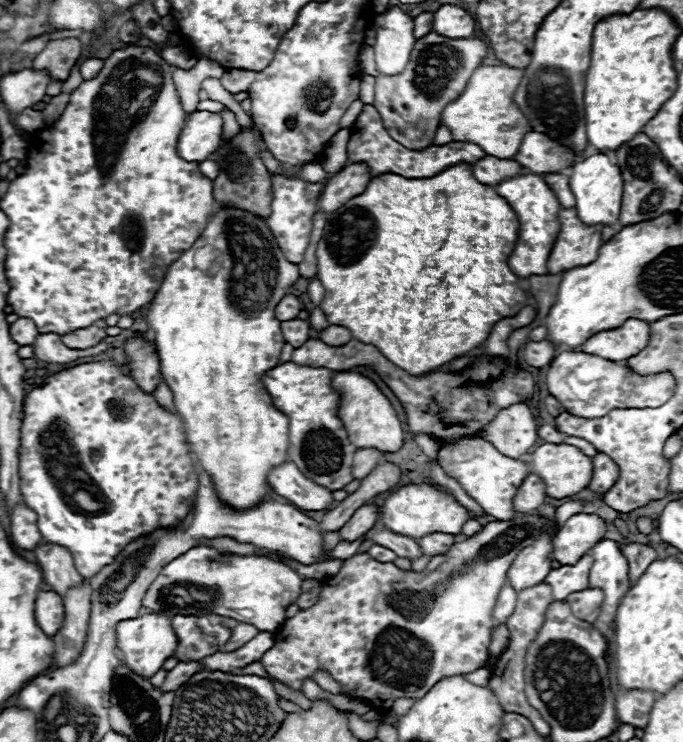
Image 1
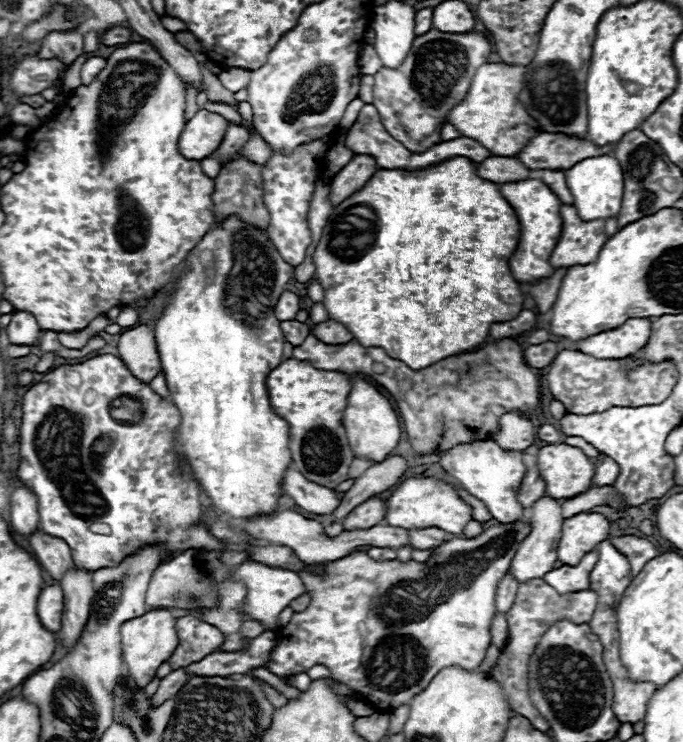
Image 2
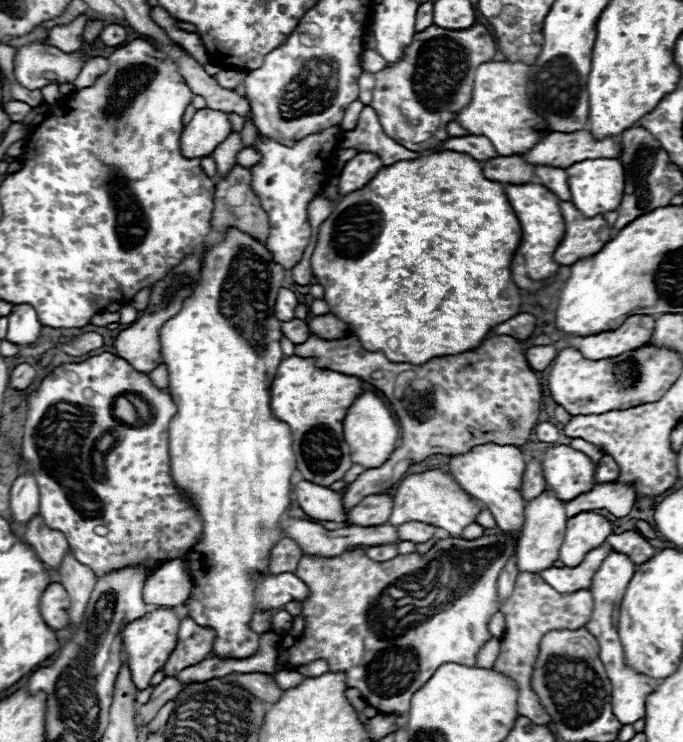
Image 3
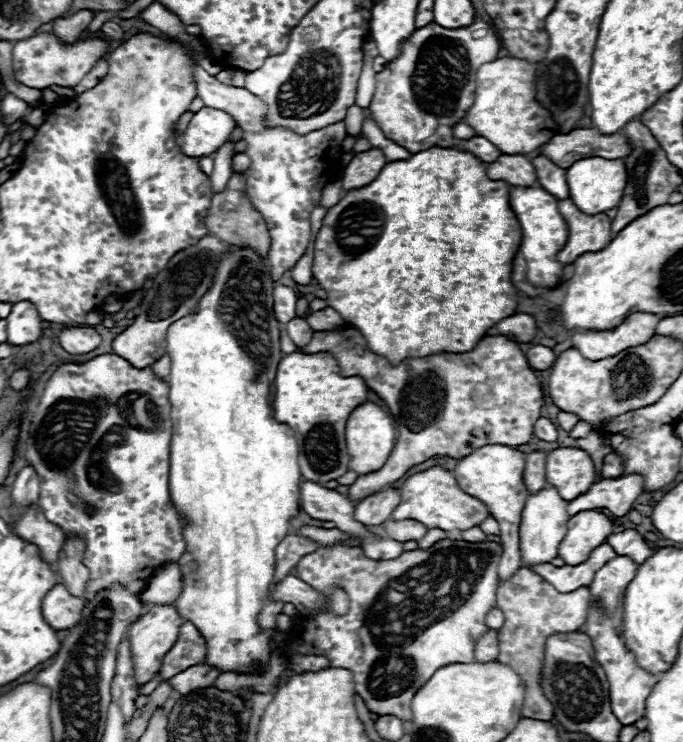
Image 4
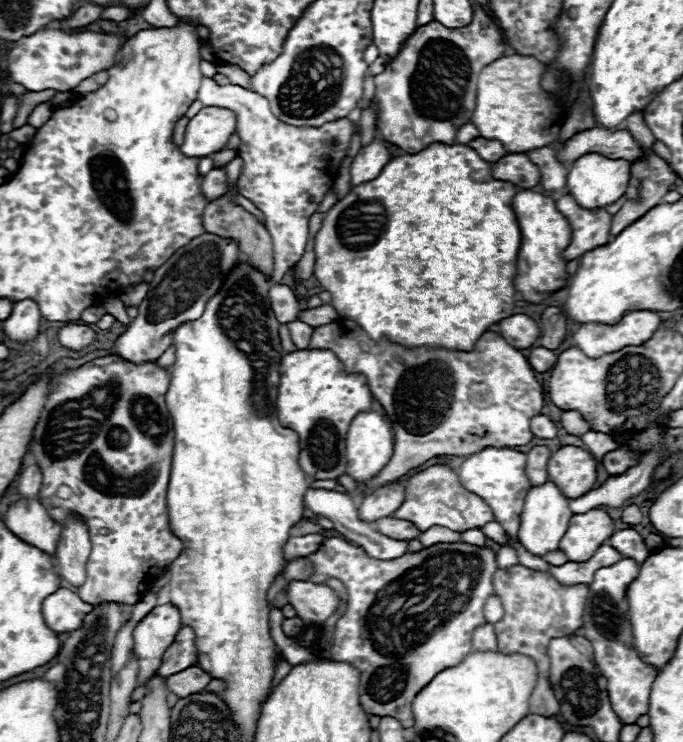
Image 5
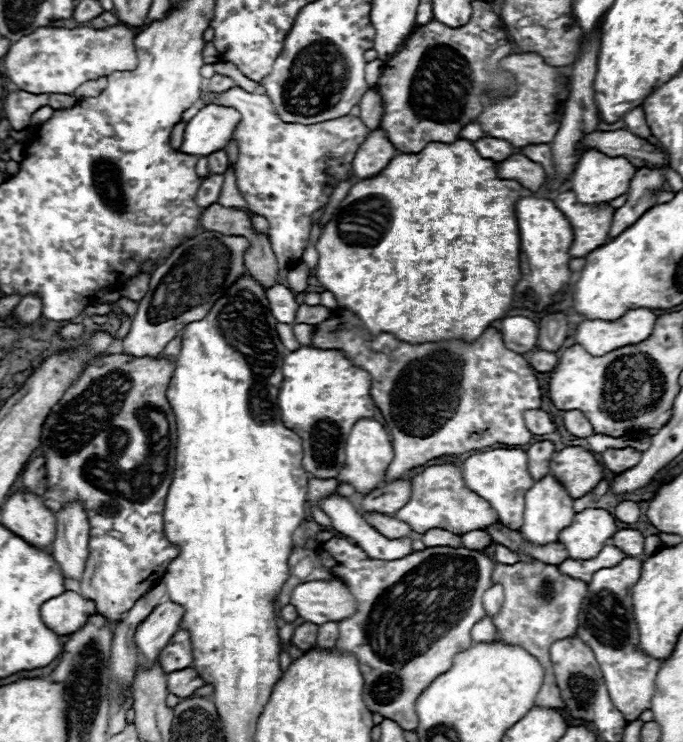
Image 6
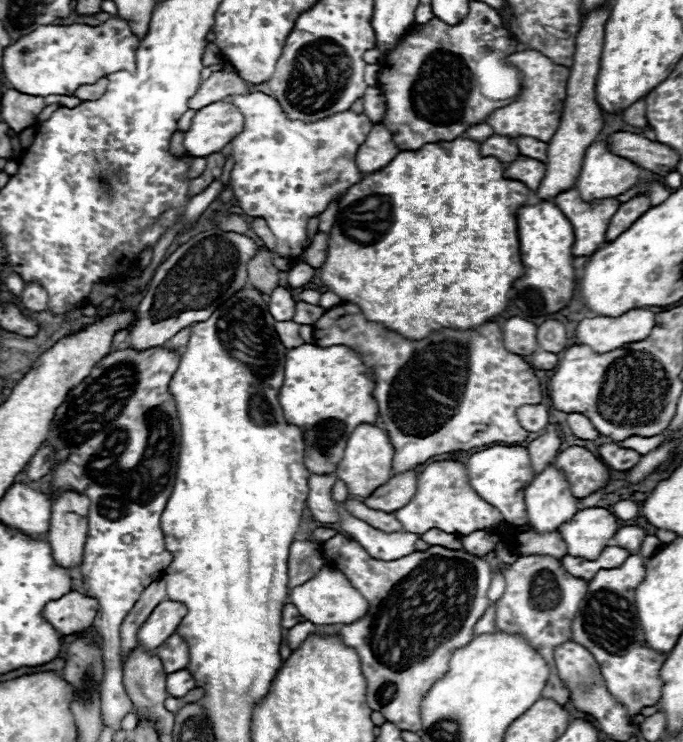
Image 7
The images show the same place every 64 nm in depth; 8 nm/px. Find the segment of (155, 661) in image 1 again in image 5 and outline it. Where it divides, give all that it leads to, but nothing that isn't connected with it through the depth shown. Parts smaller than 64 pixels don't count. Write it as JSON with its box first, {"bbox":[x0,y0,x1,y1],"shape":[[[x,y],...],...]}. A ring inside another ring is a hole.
{"bbox":[132,604,182,682],"shape":[[[162,604],[138,622],[132,632],[134,654],[138,656],[138,682],[146,682],[160,668],[162,654],[174,642],[182,628],[180,610],[174,604]]]}

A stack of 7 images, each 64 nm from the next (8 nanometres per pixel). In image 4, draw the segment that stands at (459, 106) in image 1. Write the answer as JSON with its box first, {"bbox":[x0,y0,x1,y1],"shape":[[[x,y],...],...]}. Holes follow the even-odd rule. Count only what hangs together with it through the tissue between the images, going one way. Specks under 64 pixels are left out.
{"bbox":[464,58,558,154],"shape":[[[498,58],[494,62],[482,64],[476,74],[476,98],[474,106],[466,112],[464,122],[476,130],[476,136],[488,138],[494,146],[500,148],[502,154],[528,154],[550,142],[554,134],[558,134],[558,124],[552,118],[552,112],[546,110],[536,100],[536,64],[522,58]]]}

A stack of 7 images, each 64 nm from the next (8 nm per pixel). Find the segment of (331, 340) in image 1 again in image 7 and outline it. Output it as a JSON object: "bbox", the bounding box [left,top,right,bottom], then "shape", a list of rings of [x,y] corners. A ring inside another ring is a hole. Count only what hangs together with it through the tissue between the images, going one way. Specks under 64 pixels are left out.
{"bbox":[294,302,326,324],"shape":[[[296,302],[296,312],[294,312],[294,322],[298,324],[314,324],[326,310],[314,304],[304,304]]]}

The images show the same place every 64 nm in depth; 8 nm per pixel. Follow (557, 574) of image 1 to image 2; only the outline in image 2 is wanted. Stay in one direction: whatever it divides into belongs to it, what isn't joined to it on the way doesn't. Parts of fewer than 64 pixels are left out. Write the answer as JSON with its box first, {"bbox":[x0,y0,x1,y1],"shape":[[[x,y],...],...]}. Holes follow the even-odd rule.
{"bbox":[546,550,598,594],"shape":[[[592,550],[588,552],[578,566],[562,566],[546,572],[546,582],[558,592],[558,594],[568,594],[568,592],[578,592],[578,590],[588,590],[590,588],[590,572],[594,570],[594,564],[598,562],[598,552]]]}

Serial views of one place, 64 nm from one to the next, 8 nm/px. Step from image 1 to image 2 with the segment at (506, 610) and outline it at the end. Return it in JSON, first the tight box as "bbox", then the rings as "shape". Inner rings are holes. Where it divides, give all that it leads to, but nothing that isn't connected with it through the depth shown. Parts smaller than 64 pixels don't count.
{"bbox":[496,570,518,614],"shape":[[[508,570],[506,576],[502,576],[502,580],[498,582],[498,592],[496,592],[496,612],[502,612],[502,614],[504,614],[504,612],[514,604],[516,588],[518,588],[518,582],[514,580],[512,572]]]}

